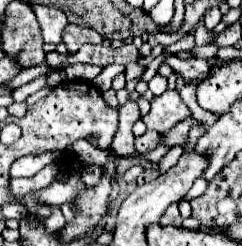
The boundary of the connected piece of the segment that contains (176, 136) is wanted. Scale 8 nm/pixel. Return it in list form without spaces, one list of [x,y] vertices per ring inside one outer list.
[[[188,116],[188,120],[182,120],[180,124],[176,124],[176,128],[170,128],[168,132],[160,134],[160,142],[164,142],[168,148],[174,148],[174,146],[184,146],[188,142],[188,134],[190,134],[190,128],[194,126],[200,126],[202,122],[194,120],[192,116]]]

